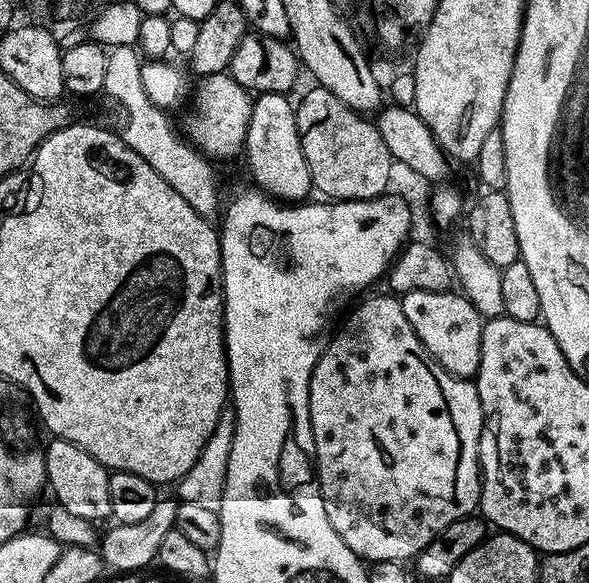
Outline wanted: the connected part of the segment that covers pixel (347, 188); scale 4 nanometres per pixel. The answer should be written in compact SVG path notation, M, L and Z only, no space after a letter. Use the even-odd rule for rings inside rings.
M318 85L312 86L312 91L308 93L307 96L304 97L303 100L298 100L296 109L295 109L295 116L297 117L297 133L301 137L301 149L305 153L305 161L309 165L309 173L311 174L311 186L314 188L316 192L320 191L320 196L326 197L328 200L331 201L342 201L345 199L377 199L380 195L384 194L387 191L387 182L388 182L388 174L389 174L389 167L392 163L392 157L390 155L389 149L386 148L385 141L382 140L381 133L378 132L376 124L372 122L370 118L364 117L360 112L356 111L354 107L347 107L344 103L341 102L337 97L333 97L333 93L329 93L325 88L320 87Z

